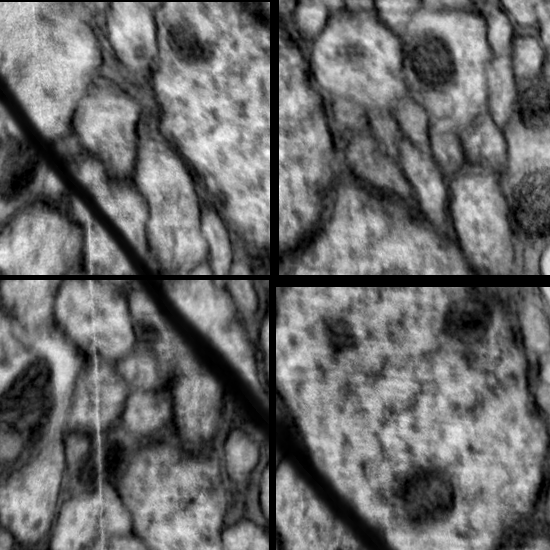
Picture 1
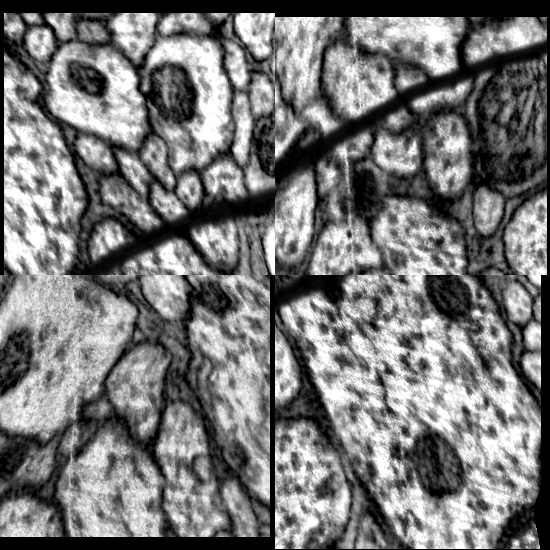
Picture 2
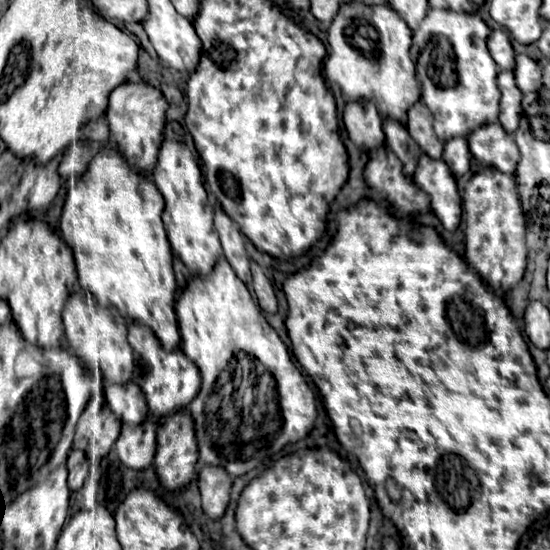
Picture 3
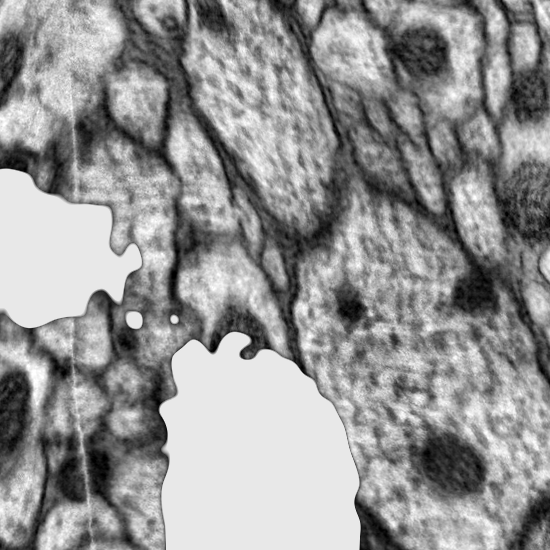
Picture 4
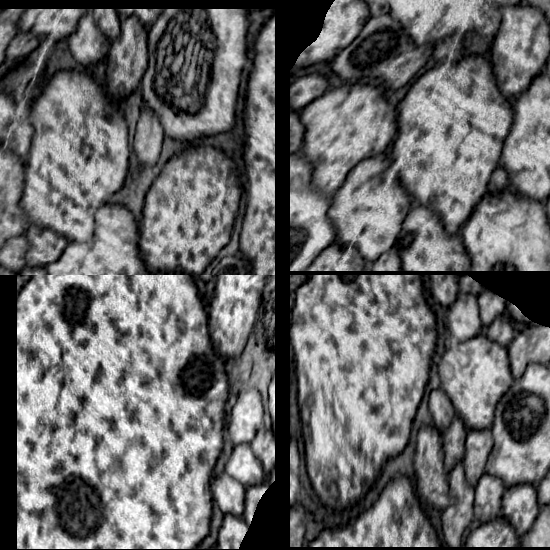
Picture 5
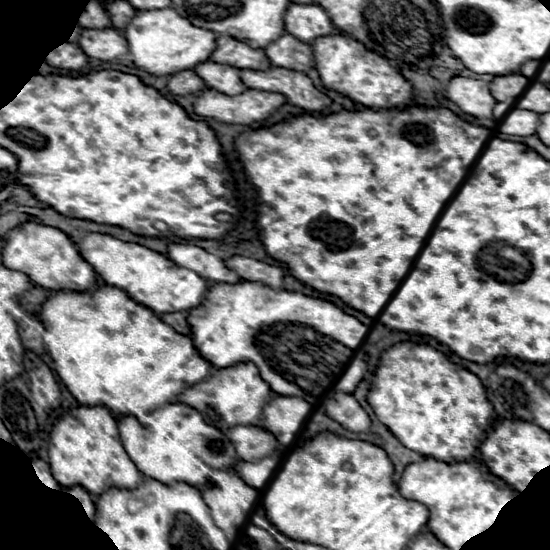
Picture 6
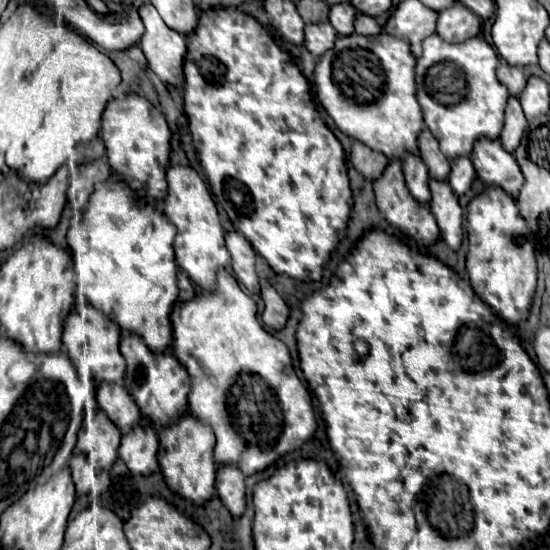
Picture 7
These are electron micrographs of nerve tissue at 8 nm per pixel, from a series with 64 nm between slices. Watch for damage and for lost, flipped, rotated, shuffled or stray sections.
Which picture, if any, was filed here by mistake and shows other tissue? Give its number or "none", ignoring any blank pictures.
none

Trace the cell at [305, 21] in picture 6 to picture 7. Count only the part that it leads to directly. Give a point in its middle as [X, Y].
[495, 165]

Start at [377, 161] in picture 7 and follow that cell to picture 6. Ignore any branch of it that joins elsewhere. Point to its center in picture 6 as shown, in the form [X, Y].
[183, 83]

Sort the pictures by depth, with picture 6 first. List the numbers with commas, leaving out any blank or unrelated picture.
6, 5, 4, 1, 2, 3, 7

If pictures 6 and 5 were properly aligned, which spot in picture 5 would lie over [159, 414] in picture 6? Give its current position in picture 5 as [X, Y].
[399, 185]

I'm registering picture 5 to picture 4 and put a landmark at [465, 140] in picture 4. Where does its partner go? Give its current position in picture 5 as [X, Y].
[505, 513]

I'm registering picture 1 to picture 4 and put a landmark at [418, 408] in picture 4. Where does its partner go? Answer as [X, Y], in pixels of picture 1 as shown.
[403, 431]

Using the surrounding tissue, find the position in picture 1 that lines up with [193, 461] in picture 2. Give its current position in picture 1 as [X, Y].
[178, 200]

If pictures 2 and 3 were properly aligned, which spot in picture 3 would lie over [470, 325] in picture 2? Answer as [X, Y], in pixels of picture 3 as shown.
[490, 341]

